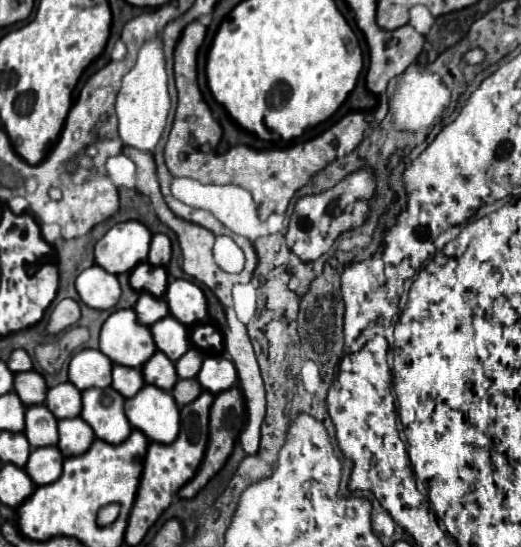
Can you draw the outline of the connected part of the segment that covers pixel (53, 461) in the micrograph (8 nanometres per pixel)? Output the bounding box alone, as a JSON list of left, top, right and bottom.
[25,445,63,485]

